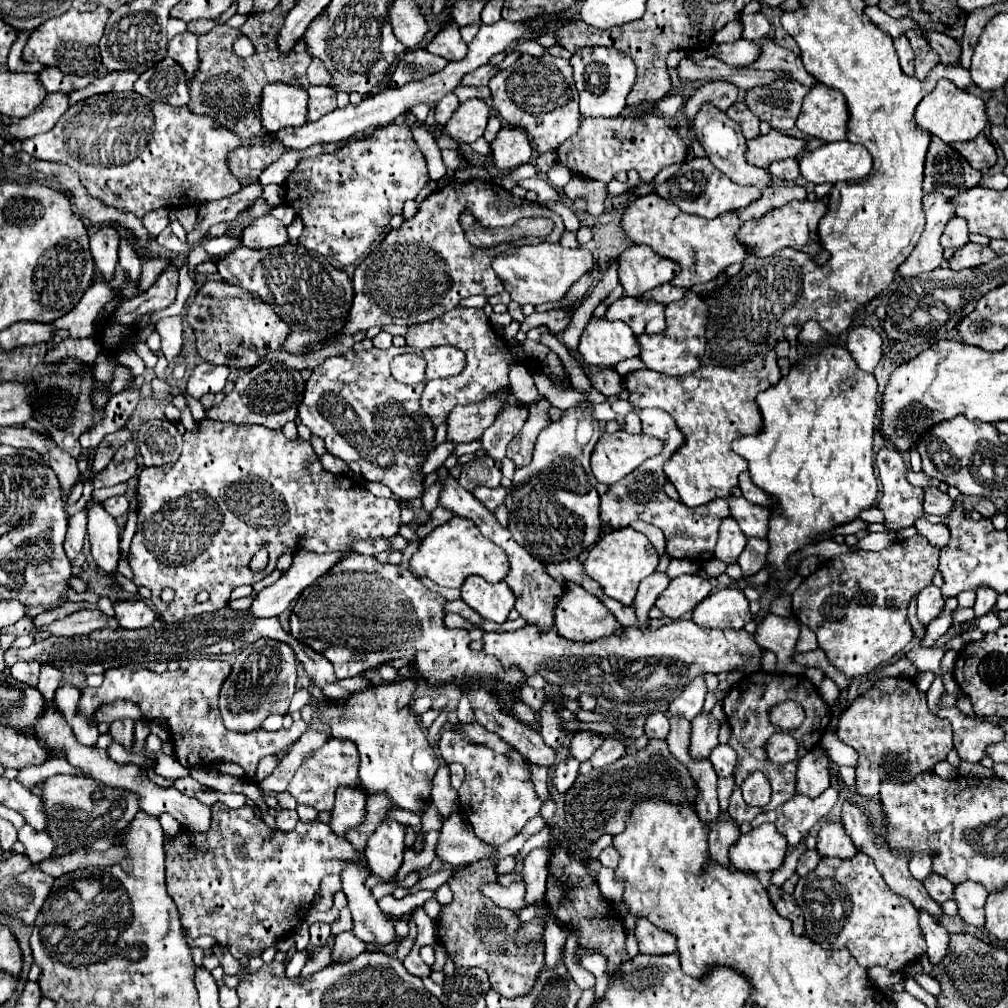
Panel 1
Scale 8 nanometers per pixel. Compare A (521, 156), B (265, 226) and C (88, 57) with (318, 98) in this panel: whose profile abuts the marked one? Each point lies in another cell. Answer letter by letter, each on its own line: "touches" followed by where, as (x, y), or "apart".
A: apart
B: apart
C: apart

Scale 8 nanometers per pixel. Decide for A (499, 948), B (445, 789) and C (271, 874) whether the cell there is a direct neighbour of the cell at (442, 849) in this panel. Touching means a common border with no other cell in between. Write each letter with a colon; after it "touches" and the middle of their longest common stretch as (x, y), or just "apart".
A: touches (476, 861)
B: touches (451, 814)
C: apart

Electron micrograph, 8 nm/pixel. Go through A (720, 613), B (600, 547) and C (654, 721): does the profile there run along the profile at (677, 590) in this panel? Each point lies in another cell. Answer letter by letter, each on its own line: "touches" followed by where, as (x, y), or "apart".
A: touches (701, 602)
B: apart
C: apart

